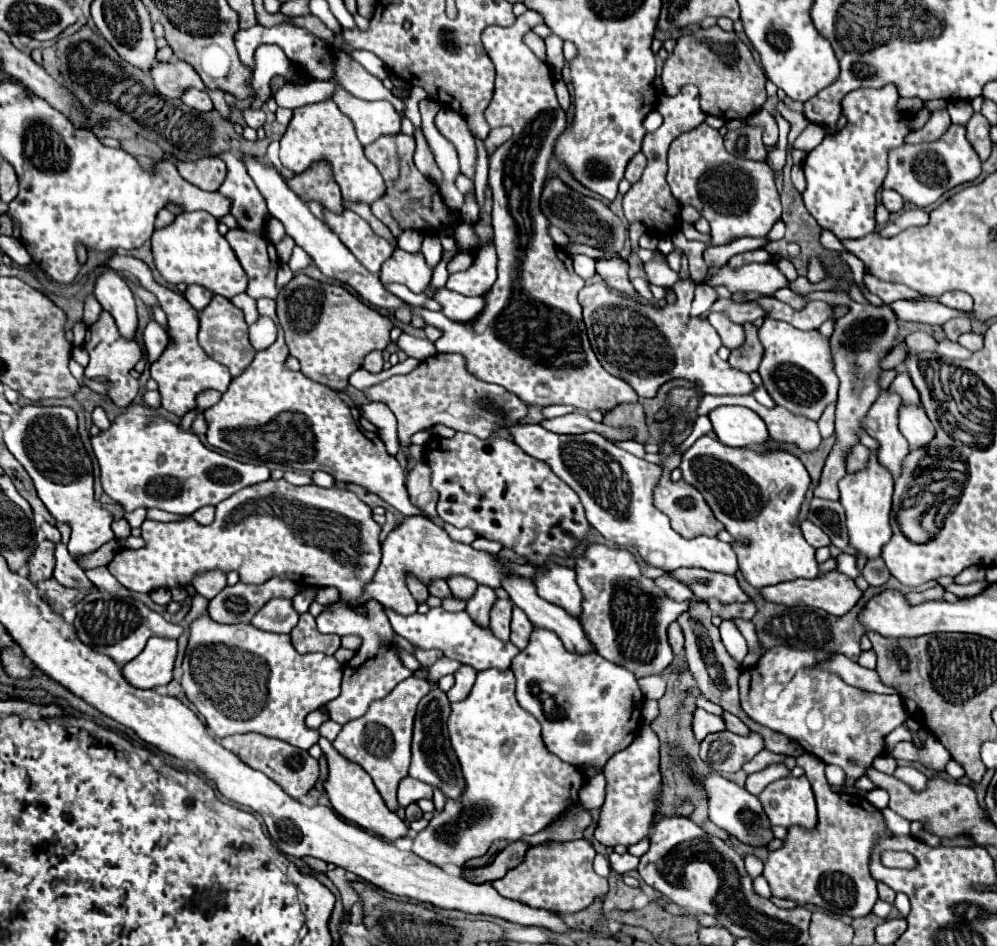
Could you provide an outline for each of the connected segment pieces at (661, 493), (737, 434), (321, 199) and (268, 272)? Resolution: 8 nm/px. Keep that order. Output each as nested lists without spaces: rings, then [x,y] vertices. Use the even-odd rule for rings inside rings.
[[[664,443],[660,447],[660,453],[664,453],[664,463],[662,463],[664,475],[662,475],[662,479],[660,479],[660,483],[658,483],[656,491],[654,491],[654,505],[662,513],[666,513],[670,517],[674,531],[678,531],[682,537],[686,537],[686,539],[694,539],[698,535],[710,535],[710,537],[714,537],[718,531],[724,529],[724,525],[720,521],[716,521],[714,513],[706,505],[704,497],[696,491],[696,487],[688,485],[686,481],[678,481],[678,483],[670,481],[670,471],[680,465],[680,455],[676,455],[672,451],[674,451],[674,445],[670,445],[670,443]]]
[[[716,407],[710,411],[710,421],[718,439],[730,447],[754,447],[770,439],[762,417],[746,407]]]
[[[320,159],[318,163],[312,163],[308,171],[294,175],[292,179],[286,179],[288,187],[302,199],[302,201],[316,201],[328,211],[344,211],[340,187],[334,181],[334,175],[330,171],[330,163]]]
[[[240,228],[230,229],[225,238],[248,275],[246,295],[250,295],[252,299],[276,299],[278,289],[274,281],[280,261],[276,257],[274,245],[262,233],[246,233]],[[246,235],[252,235],[256,239],[256,245],[250,243],[250,237]]]

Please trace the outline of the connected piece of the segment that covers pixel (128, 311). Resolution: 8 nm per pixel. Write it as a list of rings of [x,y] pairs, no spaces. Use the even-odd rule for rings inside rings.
[[[102,273],[96,279],[94,297],[100,301],[102,309],[106,309],[124,339],[134,339],[138,331],[138,313],[136,313],[136,301],[130,291],[130,287],[124,283],[124,279],[116,273]]]

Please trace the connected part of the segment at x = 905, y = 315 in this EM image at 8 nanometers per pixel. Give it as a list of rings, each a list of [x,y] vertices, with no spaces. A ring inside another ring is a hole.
[[[912,299],[912,301],[894,301],[890,305],[896,313],[898,319],[902,321],[920,321],[920,323],[930,323],[930,325],[944,325],[950,319],[956,317],[970,317],[974,319],[974,313],[962,313],[954,311],[946,305],[942,305],[936,299]]]

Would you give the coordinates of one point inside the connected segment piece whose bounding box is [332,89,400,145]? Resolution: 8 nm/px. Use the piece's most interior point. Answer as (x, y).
(372, 120)

